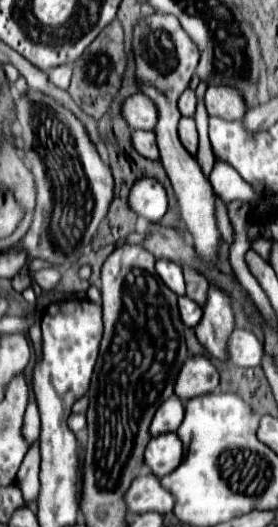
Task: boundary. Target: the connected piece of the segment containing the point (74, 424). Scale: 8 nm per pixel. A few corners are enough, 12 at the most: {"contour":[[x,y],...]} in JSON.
{"contour":[[72,413],[67,419],[77,434],[87,426],[86,415]]}

